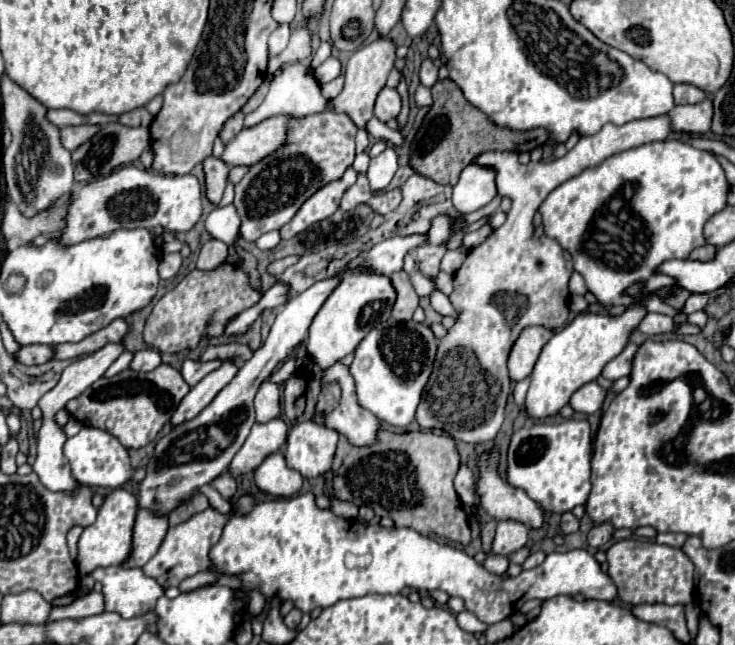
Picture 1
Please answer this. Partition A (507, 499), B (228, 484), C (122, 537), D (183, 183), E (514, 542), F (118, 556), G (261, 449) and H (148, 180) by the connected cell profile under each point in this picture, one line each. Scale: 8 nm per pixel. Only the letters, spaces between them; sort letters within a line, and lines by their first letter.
A
B
C F
D H
E
G

